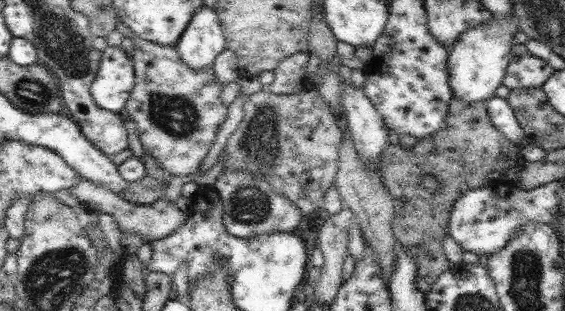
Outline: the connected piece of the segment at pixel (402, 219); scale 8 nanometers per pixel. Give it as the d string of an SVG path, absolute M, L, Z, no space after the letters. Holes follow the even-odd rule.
M459 96L453 97L447 110L445 123L441 130L430 137L416 140L416 144L406 149L400 143L387 145L380 154L380 171L384 177L385 186L389 189L394 200L393 233L398 245L416 262L415 285L423 294L429 293L437 277L450 269L451 263L447 260L443 249L443 237L448 234L449 214L454 202L465 192L487 185L487 175L493 171L505 173L509 168L520 168L525 165L518 155L517 145L504 137L489 120L486 101L465 103ZM421 174L431 174L441 183L436 193L419 186Z

